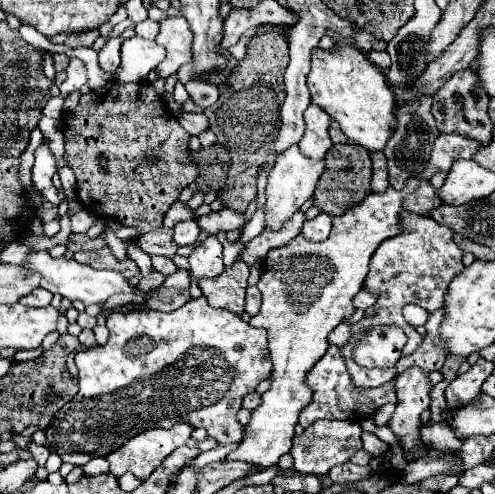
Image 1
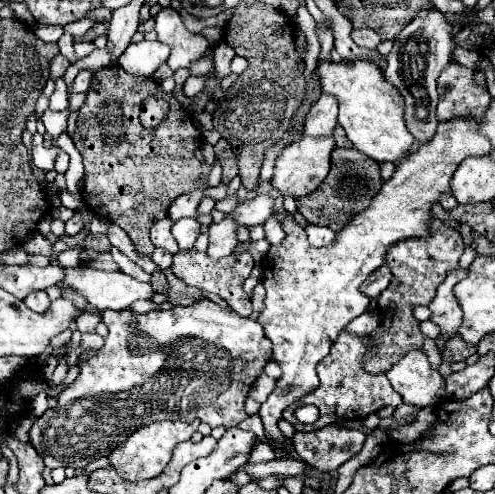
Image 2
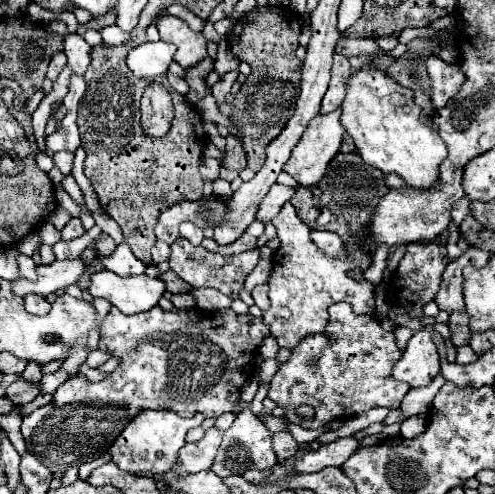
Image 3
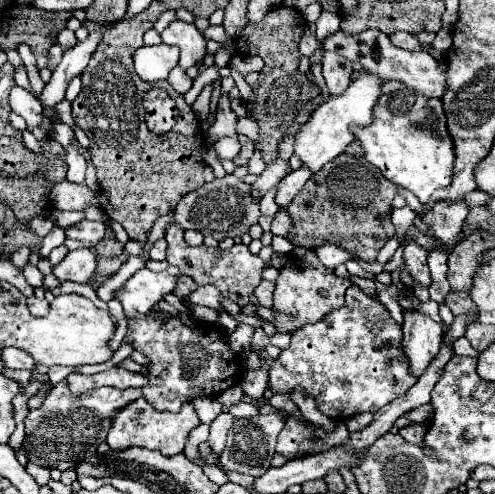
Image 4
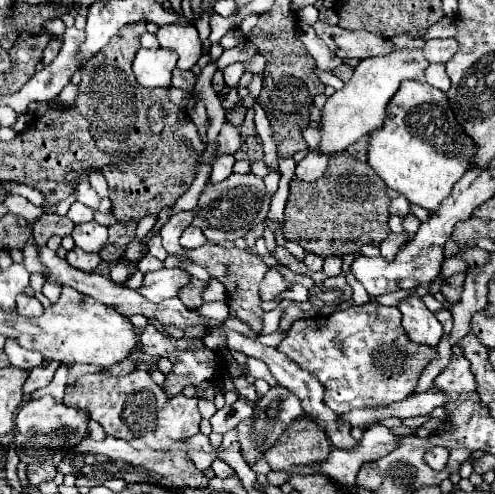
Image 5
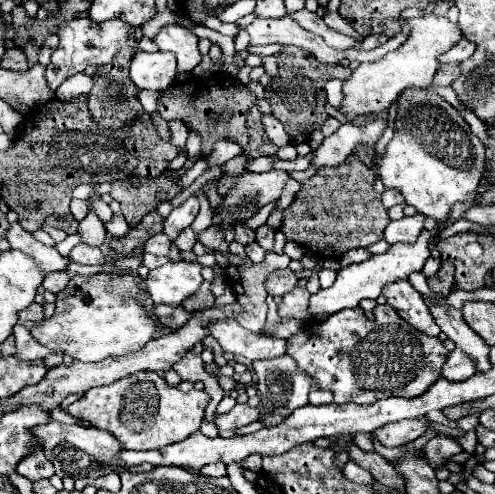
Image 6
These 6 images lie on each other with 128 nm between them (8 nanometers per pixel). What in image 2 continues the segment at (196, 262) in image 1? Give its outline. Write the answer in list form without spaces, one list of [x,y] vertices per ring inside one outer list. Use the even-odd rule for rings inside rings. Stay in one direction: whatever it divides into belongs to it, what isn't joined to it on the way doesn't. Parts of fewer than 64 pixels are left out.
[[[224,216],[224,220],[220,224],[210,224],[210,230],[208,230],[210,244],[208,244],[206,254],[212,256],[214,260],[220,260],[220,258],[232,254],[234,246],[238,244],[236,228],[238,228],[238,224],[230,216]]]

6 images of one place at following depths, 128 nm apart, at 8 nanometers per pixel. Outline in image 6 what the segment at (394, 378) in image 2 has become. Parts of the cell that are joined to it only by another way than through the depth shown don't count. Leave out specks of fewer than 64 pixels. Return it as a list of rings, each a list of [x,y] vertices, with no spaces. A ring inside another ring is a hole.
[[[398,280],[394,284],[388,284],[382,294],[388,296],[388,304],[416,330],[424,332],[426,336],[440,334],[440,328],[434,322],[420,292],[416,292],[408,280]]]

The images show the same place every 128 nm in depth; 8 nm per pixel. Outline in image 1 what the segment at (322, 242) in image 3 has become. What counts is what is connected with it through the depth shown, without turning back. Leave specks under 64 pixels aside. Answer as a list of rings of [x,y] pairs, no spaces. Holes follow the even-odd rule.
[[[316,216],[316,218],[306,220],[302,226],[302,236],[312,242],[322,242],[330,234],[330,226],[332,226],[330,222],[332,222],[330,216]]]

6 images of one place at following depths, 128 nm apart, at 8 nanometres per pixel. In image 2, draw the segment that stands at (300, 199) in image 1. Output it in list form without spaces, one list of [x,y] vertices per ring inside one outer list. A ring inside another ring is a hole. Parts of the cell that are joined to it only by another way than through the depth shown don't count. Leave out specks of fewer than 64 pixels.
[[[304,136],[302,140],[286,146],[284,152],[276,160],[274,176],[270,180],[272,188],[276,188],[282,196],[292,196],[292,198],[312,194],[324,182],[324,178],[328,176],[332,148],[334,148],[332,136],[326,136],[326,138],[308,138],[308,136]]]

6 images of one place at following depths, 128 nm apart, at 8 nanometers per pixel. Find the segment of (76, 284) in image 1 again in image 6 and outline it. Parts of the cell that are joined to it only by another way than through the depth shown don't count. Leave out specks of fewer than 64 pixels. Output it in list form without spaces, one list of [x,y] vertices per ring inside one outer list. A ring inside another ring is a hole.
[[[168,262],[150,270],[144,282],[146,292],[156,304],[182,304],[204,282],[200,270],[198,262]]]

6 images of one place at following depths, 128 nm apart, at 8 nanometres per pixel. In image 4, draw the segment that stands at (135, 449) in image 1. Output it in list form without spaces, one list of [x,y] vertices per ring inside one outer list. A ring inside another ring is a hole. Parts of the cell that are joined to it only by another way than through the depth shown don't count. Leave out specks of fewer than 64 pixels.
[[[138,398],[136,402],[128,404],[126,408],[118,410],[112,418],[112,428],[108,432],[108,446],[110,450],[124,450],[124,448],[148,448],[160,450],[164,456],[174,456],[184,450],[186,436],[192,428],[200,424],[198,414],[192,404],[184,404],[178,414],[164,414],[152,408],[146,400]]]

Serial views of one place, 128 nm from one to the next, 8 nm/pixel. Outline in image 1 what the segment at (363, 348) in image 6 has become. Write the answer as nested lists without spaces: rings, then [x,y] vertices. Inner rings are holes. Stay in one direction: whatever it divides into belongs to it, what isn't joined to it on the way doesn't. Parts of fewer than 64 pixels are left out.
[[[330,346],[326,350],[326,354],[322,356],[322,360],[318,360],[314,364],[314,368],[306,374],[306,384],[312,390],[312,402],[300,412],[300,426],[308,428],[310,424],[314,424],[320,418],[330,418],[330,420],[356,420],[360,422],[360,418],[370,418],[378,408],[382,408],[386,402],[390,402],[390,394],[394,394],[394,404],[396,404],[396,390],[394,390],[394,380],[386,382],[378,388],[356,388],[348,376],[346,364],[340,356],[338,346]]]

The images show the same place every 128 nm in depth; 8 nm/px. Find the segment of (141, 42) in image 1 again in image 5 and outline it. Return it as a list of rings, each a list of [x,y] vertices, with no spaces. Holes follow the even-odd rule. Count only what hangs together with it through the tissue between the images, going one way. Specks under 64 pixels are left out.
[[[140,48],[136,58],[134,58],[132,70],[134,70],[136,80],[142,86],[146,86],[146,88],[156,88],[156,86],[168,88],[172,70],[176,66],[176,60],[178,60],[178,56],[172,50],[166,50],[166,48],[156,48],[156,50]]]

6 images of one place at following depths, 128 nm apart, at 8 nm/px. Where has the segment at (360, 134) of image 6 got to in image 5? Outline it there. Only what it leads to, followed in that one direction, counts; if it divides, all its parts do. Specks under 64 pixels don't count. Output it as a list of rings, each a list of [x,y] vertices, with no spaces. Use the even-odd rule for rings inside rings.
[[[308,152],[306,158],[296,164],[294,178],[302,180],[302,182],[314,182],[314,180],[318,180],[324,174],[324,170],[326,170],[328,160],[330,160],[330,156],[326,156],[326,154]]]

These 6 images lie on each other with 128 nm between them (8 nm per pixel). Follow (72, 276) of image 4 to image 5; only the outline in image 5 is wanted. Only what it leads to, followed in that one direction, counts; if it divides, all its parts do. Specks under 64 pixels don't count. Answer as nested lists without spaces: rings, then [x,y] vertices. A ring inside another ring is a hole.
[[[74,248],[74,250],[68,252],[66,262],[68,262],[72,268],[84,270],[84,272],[94,272],[96,266],[100,264],[100,256],[98,256],[96,252],[86,252],[86,250]]]

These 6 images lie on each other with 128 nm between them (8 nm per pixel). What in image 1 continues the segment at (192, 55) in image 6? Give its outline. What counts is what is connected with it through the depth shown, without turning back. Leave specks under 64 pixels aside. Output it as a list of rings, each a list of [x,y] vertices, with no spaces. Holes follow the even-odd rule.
[[[164,18],[160,22],[160,34],[156,36],[156,44],[166,48],[164,62],[154,70],[158,78],[168,78],[182,64],[188,64],[192,60],[192,32],[186,18]]]

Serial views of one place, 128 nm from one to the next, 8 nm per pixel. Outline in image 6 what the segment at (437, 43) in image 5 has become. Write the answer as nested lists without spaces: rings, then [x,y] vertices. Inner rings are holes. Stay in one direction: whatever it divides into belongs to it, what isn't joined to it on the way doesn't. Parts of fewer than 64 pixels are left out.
[[[460,38],[450,50],[446,50],[442,56],[438,56],[438,62],[440,62],[440,64],[448,64],[448,62],[464,62],[464,60],[468,60],[468,58],[474,54],[474,48],[476,48],[476,46],[474,46],[472,42]]]

